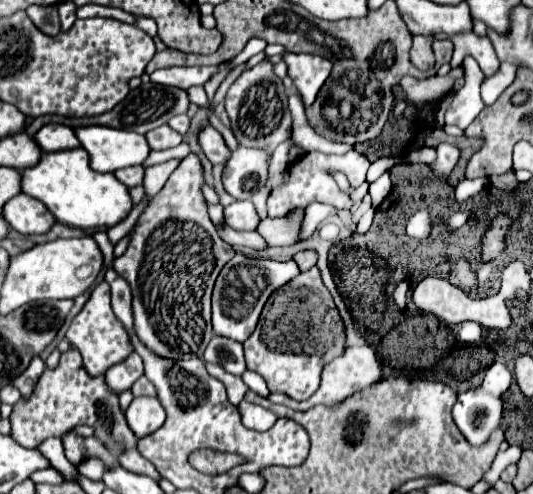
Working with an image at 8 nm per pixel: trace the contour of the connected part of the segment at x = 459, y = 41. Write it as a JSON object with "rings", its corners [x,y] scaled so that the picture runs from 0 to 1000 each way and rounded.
{"rings":[[[889,61],[856,69],[856,73],[841,73],[841,77],[852,89],[850,111],[844,123],[848,138],[863,134],[869,119],[882,111],[901,130],[908,154],[923,154],[934,142],[938,126],[934,126],[927,95],[916,77],[893,73]]]}

